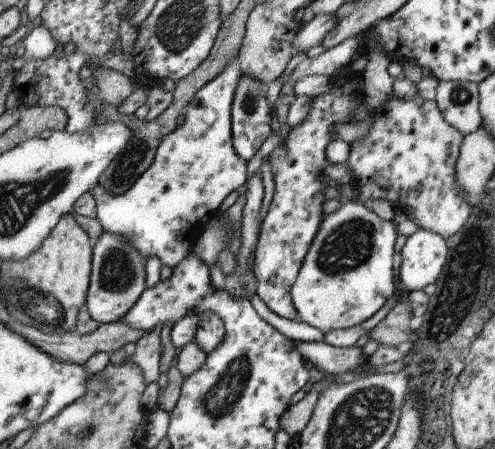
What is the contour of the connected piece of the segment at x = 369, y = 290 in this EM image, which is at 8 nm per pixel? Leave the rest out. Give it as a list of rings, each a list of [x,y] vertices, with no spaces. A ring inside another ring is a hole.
[[[342,200],[341,206],[321,219],[298,275],[291,285],[289,296],[297,311],[297,319],[326,333],[356,327],[373,316],[383,303],[391,299],[397,283],[393,270],[394,242],[397,235],[391,220],[379,218],[357,201]]]

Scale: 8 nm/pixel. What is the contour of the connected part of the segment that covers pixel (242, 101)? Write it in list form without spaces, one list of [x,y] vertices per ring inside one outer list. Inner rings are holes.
[[[241,73],[234,86],[233,100],[230,108],[230,129],[232,134],[232,145],[237,156],[245,162],[257,152],[257,149],[265,138],[270,134],[274,126],[273,110],[265,101],[265,88],[259,79],[252,79],[249,75]]]

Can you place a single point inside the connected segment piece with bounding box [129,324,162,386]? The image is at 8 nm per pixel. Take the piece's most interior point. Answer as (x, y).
(147, 350)

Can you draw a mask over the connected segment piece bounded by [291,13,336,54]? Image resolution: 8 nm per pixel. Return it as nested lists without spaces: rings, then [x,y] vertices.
[[[316,14],[308,23],[301,26],[292,40],[292,48],[299,52],[305,52],[312,46],[317,46],[324,36],[336,25],[336,14]]]

